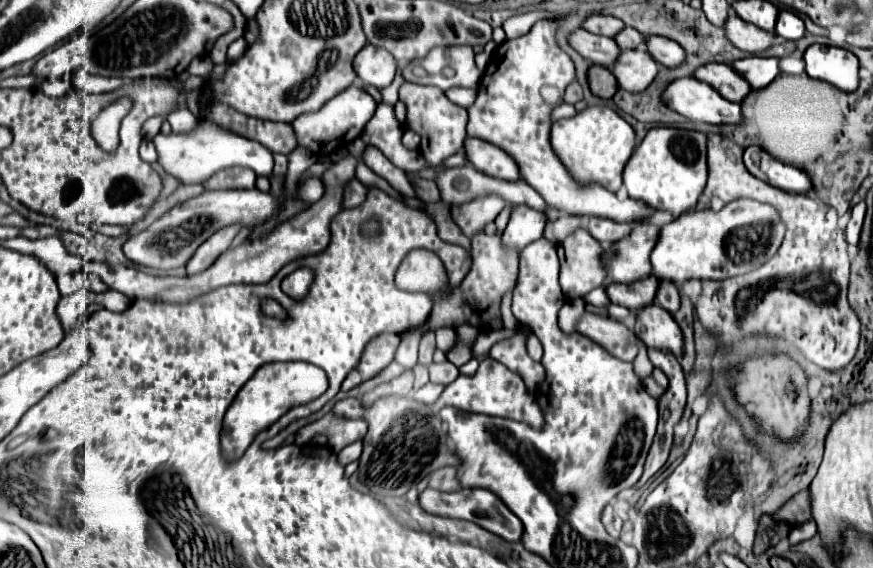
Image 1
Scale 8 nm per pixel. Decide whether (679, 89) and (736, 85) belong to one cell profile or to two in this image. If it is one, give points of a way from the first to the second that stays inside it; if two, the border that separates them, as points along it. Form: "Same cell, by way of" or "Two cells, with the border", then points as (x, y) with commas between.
Two cells, with the border (693, 75), (694, 78), (713, 86), (714, 90), (717, 90), (718, 94), (722, 95), (722, 98), (726, 98), (730, 102), (740, 103)

